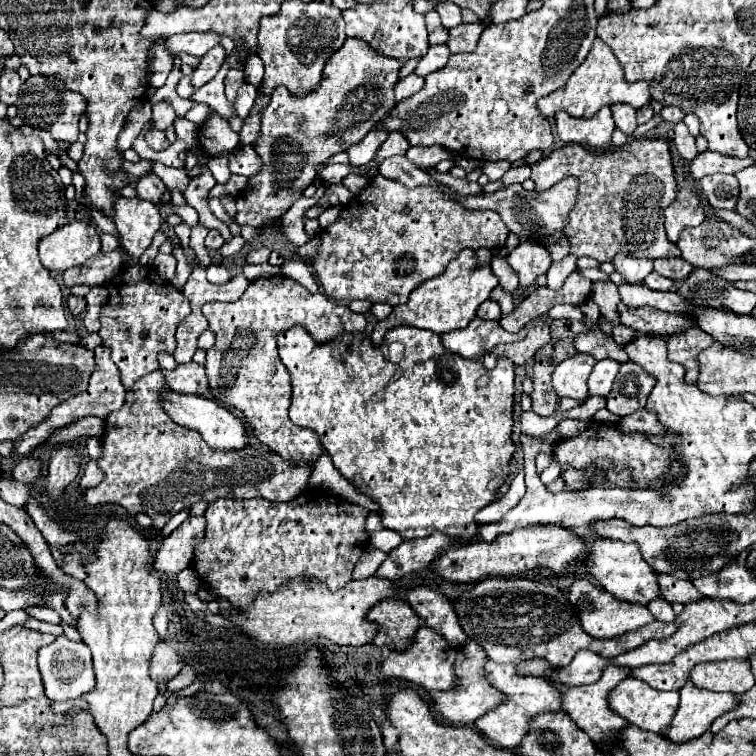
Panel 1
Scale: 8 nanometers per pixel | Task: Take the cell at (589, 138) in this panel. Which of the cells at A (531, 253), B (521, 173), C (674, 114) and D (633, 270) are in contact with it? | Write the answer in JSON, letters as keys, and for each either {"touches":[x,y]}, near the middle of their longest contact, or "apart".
{"A":"apart","B":"apart","C":"apart","D":"apart"}

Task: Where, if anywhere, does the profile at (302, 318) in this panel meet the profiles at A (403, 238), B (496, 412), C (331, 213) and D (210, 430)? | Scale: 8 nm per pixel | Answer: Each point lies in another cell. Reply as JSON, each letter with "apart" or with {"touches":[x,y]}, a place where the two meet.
{"A":{"touches":[333,298]},"B":{"touches":[290,377]},"C":"apart","D":{"touches":[230,409]}}

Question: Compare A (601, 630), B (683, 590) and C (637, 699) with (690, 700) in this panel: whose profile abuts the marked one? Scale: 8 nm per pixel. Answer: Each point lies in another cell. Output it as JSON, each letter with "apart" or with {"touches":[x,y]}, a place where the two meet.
{"A":"apart","B":"apart","C":{"touches":[675,713]}}

